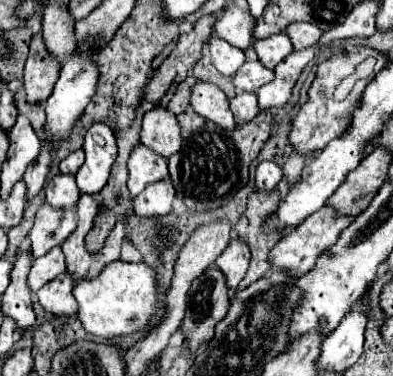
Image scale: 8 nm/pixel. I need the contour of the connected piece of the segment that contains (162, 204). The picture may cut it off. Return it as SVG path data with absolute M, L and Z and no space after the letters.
M158 181L146 187L134 199L134 213L138 217L164 217L172 211L174 187L170 181Z

